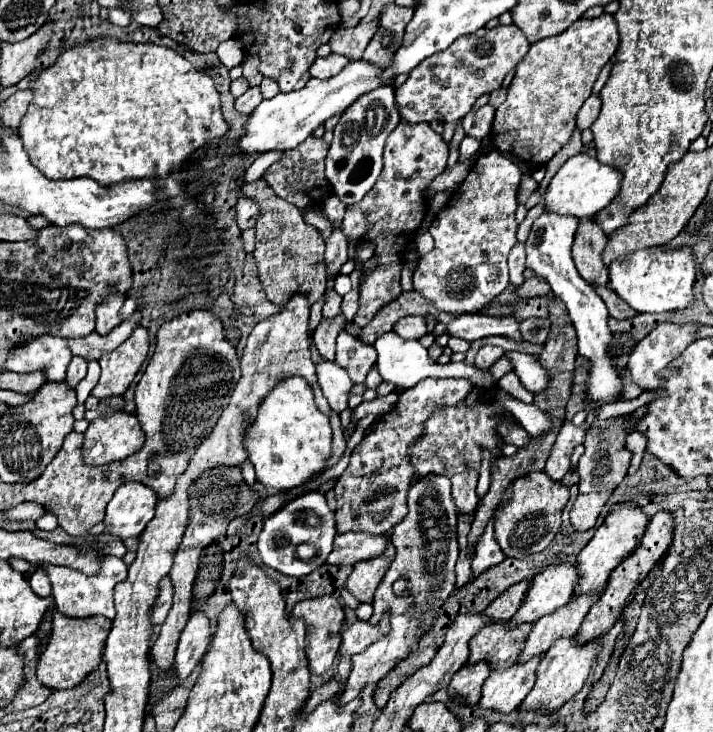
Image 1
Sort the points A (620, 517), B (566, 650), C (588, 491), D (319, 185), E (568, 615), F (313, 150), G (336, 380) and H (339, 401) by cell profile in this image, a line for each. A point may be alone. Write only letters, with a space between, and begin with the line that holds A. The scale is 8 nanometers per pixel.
A
B
C
D F
E
G H

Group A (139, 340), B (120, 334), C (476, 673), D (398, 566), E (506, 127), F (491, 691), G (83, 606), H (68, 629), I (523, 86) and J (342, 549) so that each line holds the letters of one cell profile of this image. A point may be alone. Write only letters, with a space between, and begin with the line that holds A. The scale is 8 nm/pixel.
A
B
C
D
E I
F
G
H
J

